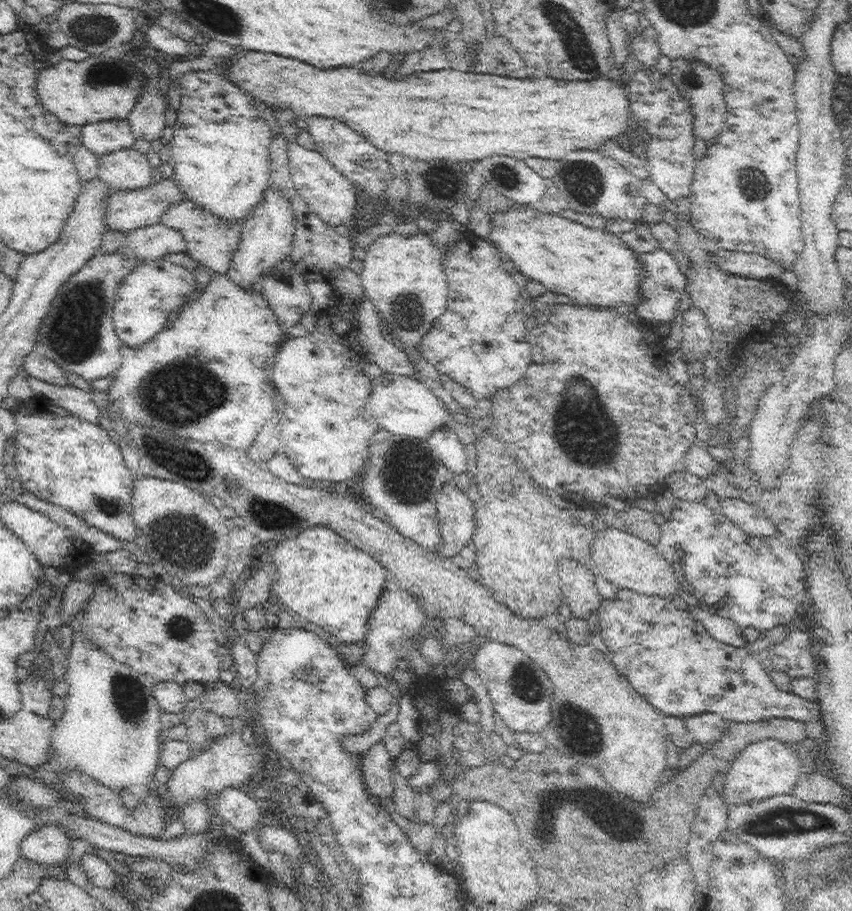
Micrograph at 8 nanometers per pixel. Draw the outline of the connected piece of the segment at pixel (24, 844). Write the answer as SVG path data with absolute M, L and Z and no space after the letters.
M55 828L34 829L19 845L20 861L54 865L67 860L71 841Z

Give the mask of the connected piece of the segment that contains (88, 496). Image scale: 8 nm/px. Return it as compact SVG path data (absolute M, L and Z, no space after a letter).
M33 398L19 404L14 412L17 432L15 467L25 491L73 511L90 526L111 534L122 542L141 541L141 530L134 518L133 493L137 474L125 465L119 446L112 442L104 426L84 422L44 398Z

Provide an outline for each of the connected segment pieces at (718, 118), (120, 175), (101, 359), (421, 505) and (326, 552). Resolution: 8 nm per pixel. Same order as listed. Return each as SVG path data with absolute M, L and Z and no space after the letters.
M678 59L672 62L668 77L674 84L674 88L680 92L679 95L684 102L688 100L686 104L690 104L690 110L692 110L690 116L694 116L691 118L692 126L690 126L692 136L696 136L694 140L704 140L710 144L726 128L727 108L723 99L723 84L720 75L700 63Z
M132 146L101 154L99 158L98 175L101 175L105 181L109 183L112 192L135 190L151 184L153 169L154 168L150 165L148 153L144 154Z
M122 246L116 252L98 251L65 282L54 299L41 326L38 350L68 373L75 373L89 382L114 374L124 364L124 347L113 323L117 294L129 274L144 261L136 254L127 254Z
M392 435L370 450L370 470L364 476L364 492L376 504L376 510L401 534L421 547L434 549L440 543L437 519L438 495L455 477L445 464L438 460L425 440Z
M324 526L304 530L300 536L289 538L270 551L267 559L276 574L271 600L289 613L318 624L324 628L322 633L334 637L340 646L363 640L366 621L384 586L386 574L382 565Z

